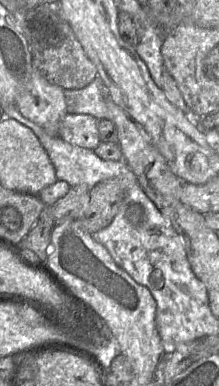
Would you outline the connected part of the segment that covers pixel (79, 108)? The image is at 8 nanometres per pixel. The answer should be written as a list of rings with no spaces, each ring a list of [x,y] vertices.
[[[97,76],[91,83],[81,89],[65,89],[67,112],[88,114],[97,120],[111,119],[106,104],[106,89]]]

